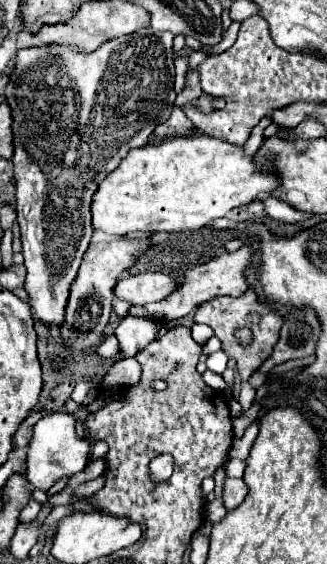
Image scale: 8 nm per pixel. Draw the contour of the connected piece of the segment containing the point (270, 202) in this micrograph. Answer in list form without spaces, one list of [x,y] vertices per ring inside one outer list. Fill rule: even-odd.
[[[267,197],[263,201],[263,205],[265,205],[265,211],[267,211],[269,217],[279,219],[279,221],[285,221],[285,223],[299,223],[299,221],[305,221],[305,219],[311,217],[311,215],[305,215],[305,213],[295,211],[291,205],[287,205],[285,201],[279,201],[275,197]]]

